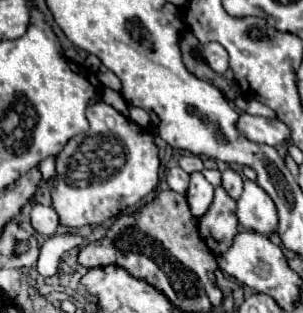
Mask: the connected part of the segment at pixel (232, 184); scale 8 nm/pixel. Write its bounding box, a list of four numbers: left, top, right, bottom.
[223,169,243,201]

